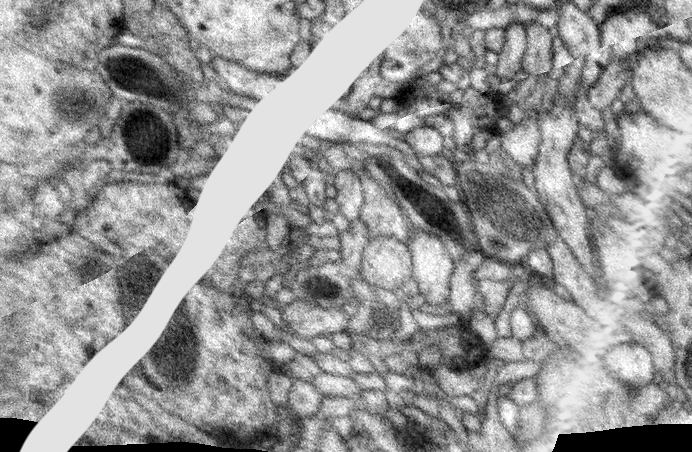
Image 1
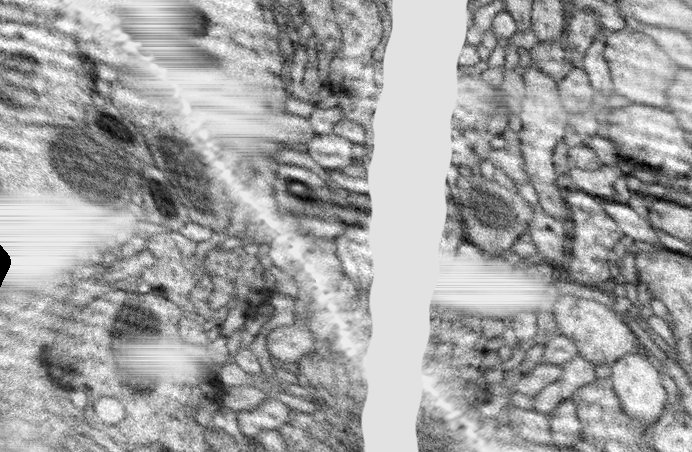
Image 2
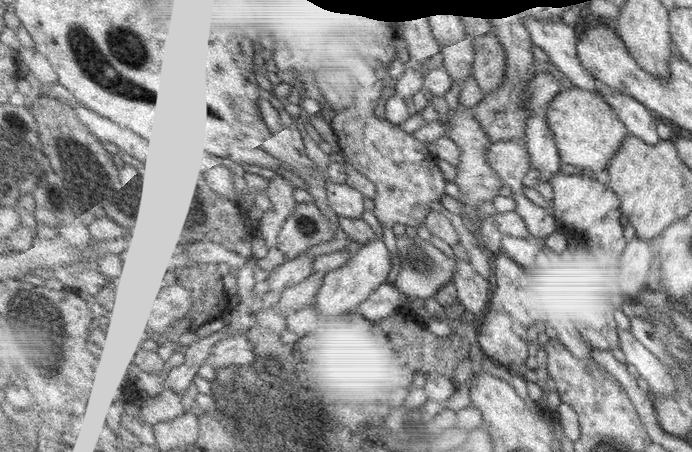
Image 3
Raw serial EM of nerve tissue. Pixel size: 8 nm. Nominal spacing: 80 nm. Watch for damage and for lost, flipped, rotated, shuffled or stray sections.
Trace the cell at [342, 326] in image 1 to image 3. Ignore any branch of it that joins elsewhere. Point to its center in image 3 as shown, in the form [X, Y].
[235, 351]

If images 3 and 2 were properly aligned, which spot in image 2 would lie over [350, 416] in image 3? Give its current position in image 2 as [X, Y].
[451, 377]

